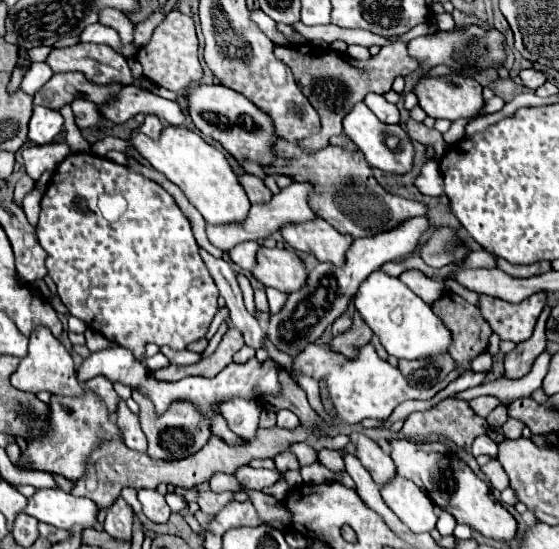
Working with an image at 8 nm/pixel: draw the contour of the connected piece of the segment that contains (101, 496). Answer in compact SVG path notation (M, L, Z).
M298 426L296 430L286 430L286 428L268 428L268 430L260 430L258 438L252 438L246 442L246 446L226 446L220 438L210 438L208 444L198 450L196 454L192 454L190 458L182 458L182 460L152 460L148 454L130 450L124 446L124 442L110 440L110 442L102 442L102 446L98 446L98 450L94 450L90 454L90 458L86 460L86 474L78 480L74 480L74 488L72 494L74 496L86 496L94 502L98 502L100 510L108 508L110 504L116 502L116 498L120 496L120 490L124 486L130 488L156 488L160 482L164 484L174 484L178 488L194 488L202 482L206 482L210 478L210 474L214 472L226 472L232 474L238 466L244 466L256 458L274 458L278 452L286 450L286 442L302 442L308 440L310 430L306 430L304 426Z

